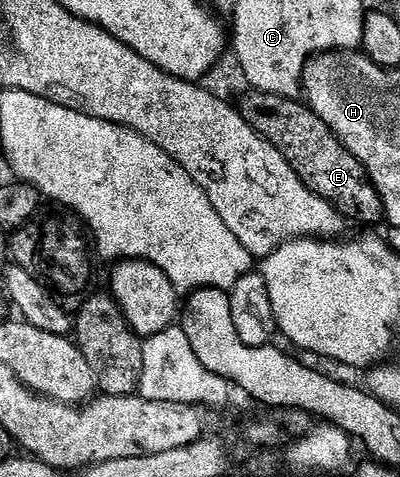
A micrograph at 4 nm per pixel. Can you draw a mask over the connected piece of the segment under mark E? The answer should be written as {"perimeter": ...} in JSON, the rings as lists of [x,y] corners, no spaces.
{"perimeter":[[[247,90],[243,101],[237,104],[239,112],[257,130],[262,140],[267,140],[293,166],[297,178],[309,186],[325,202],[329,202],[348,221],[356,220],[359,224],[383,224],[383,203],[379,192],[373,186],[365,166],[349,154],[349,150],[317,118],[312,108],[307,107],[302,99],[289,96],[278,96],[268,92]]]}

